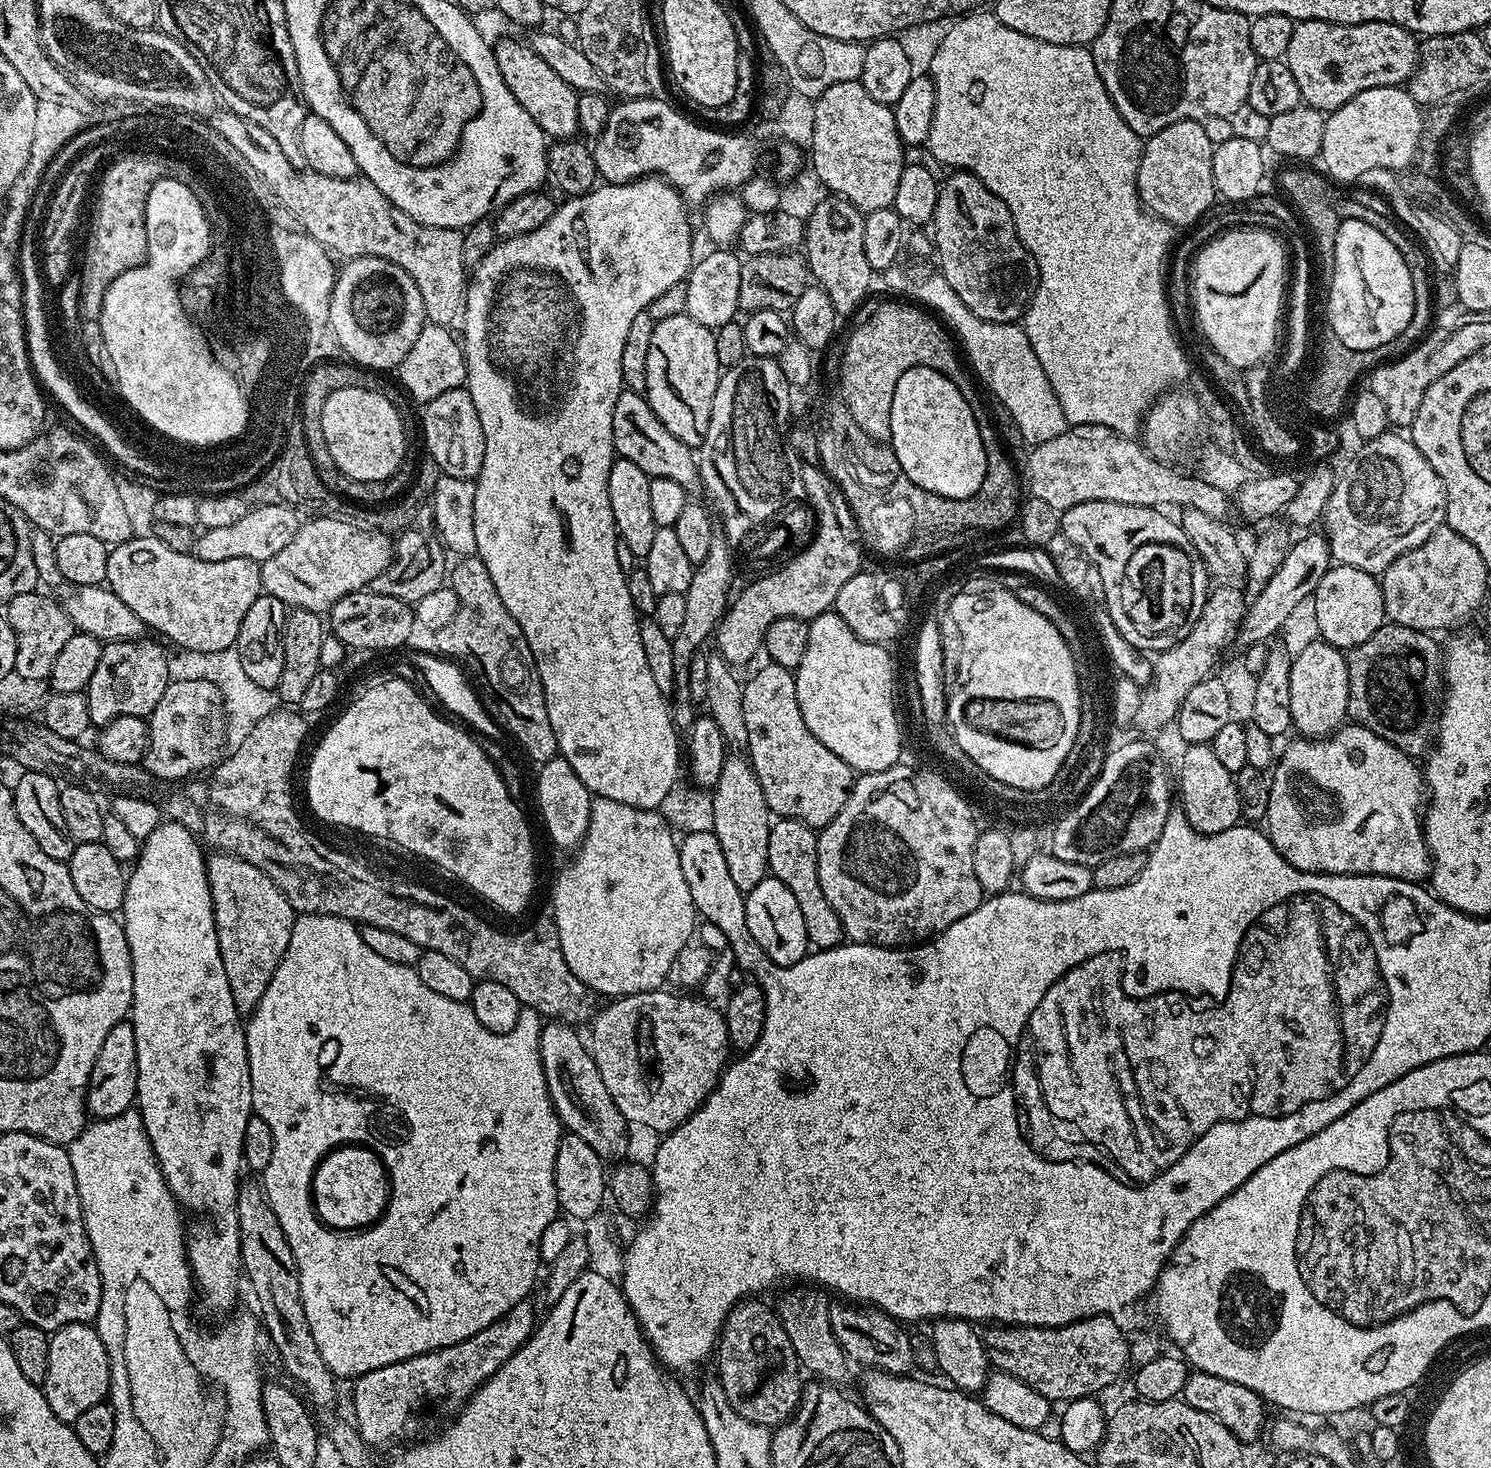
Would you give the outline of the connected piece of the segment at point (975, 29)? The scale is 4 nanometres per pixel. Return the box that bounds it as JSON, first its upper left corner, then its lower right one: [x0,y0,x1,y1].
[927,10,1190,437]

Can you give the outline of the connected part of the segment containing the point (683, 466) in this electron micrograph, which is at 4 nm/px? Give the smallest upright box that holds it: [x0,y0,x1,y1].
[612,391,700,490]

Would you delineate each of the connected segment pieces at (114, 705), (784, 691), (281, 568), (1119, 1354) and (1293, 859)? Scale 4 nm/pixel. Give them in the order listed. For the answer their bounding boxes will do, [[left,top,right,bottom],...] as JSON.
[[86,638,169,726],[743,662,854,829],[260,516,394,613],[983,1315,1129,1402],[1266,722,1430,882]]

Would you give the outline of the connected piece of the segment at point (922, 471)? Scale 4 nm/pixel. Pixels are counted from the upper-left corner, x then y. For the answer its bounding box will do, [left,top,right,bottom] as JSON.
[890,368,988,500]

